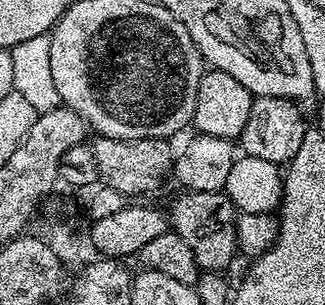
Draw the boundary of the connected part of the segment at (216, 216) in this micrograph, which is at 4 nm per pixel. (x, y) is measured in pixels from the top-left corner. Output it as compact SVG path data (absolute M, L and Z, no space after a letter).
M187 190L179 193L181 196L172 204L170 211L170 228L176 235L190 246L197 265L201 269L217 272L235 257L238 252L236 243L236 217L237 208L232 204L225 191L223 192L190 192Z

